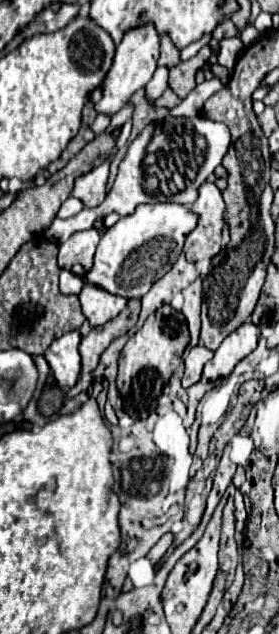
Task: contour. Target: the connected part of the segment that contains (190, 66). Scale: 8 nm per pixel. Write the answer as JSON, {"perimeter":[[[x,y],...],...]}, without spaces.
{"perimeter":[[[204,46],[192,60],[176,64],[176,66],[170,70],[168,86],[172,86],[172,90],[178,92],[180,98],[186,98],[188,92],[194,90],[194,86],[196,86],[194,76],[196,76],[196,72],[198,72],[198,68],[202,68],[204,62],[206,62],[210,56],[212,56],[210,46]]]}

